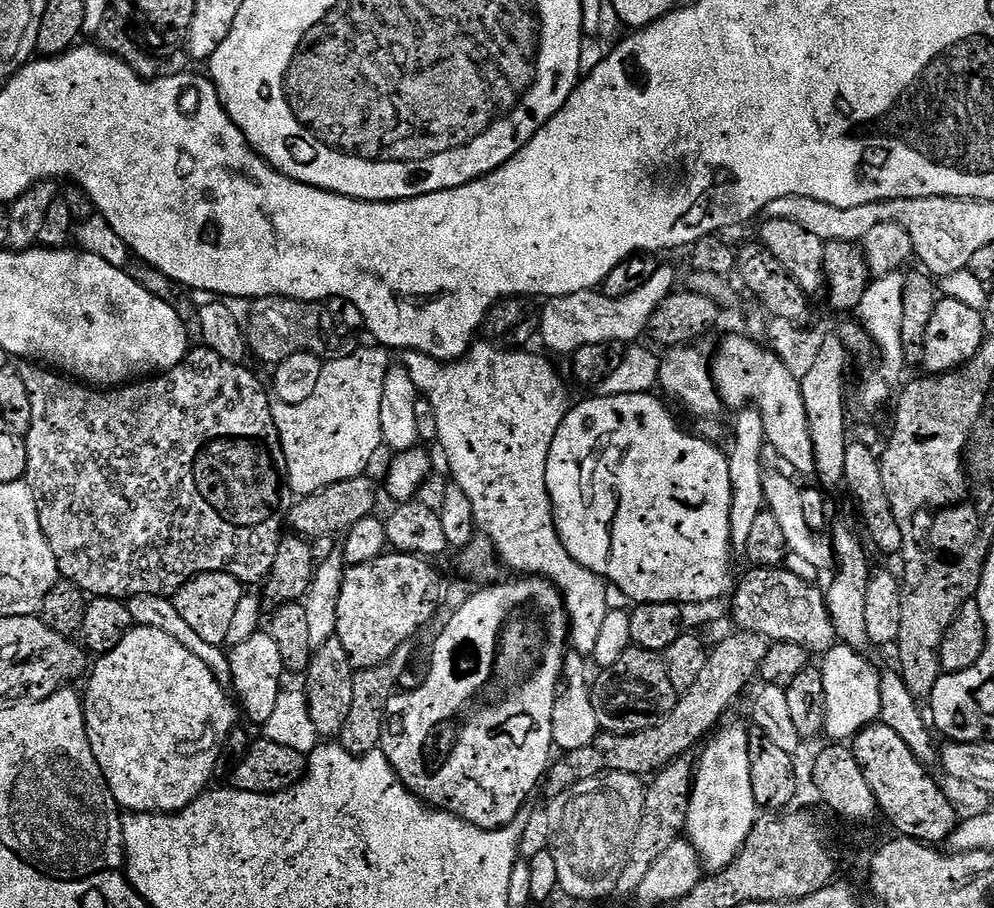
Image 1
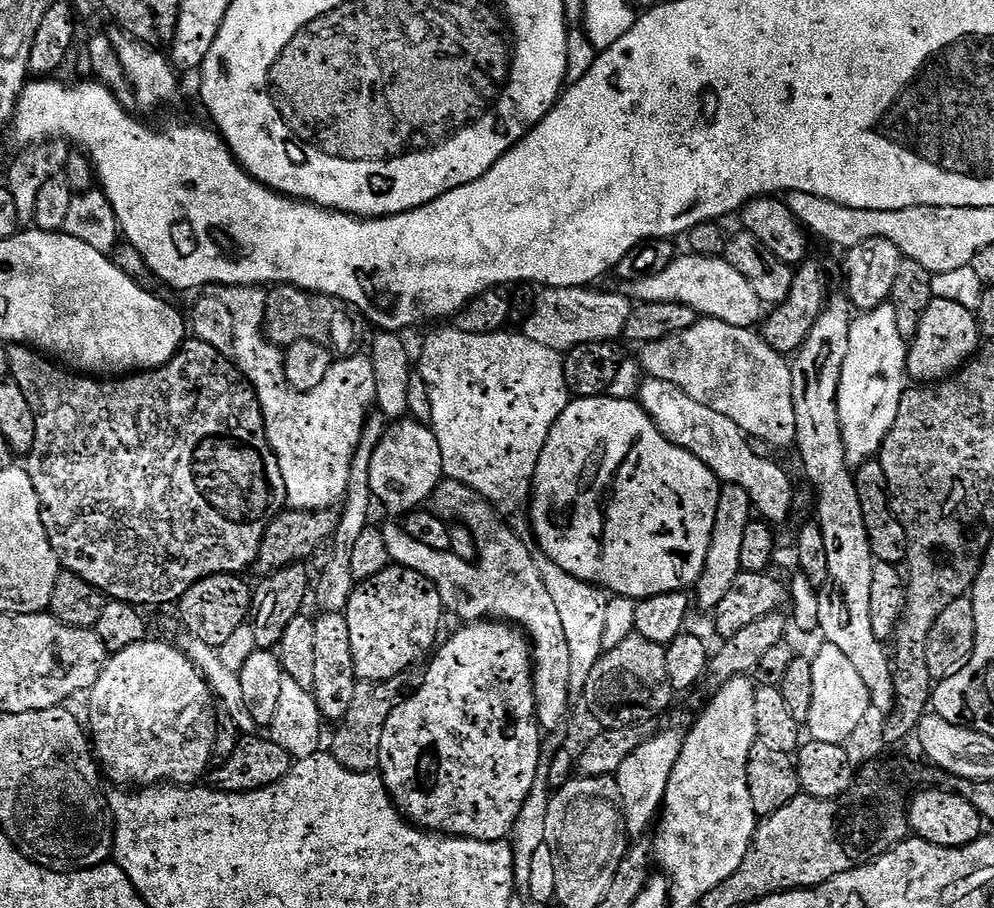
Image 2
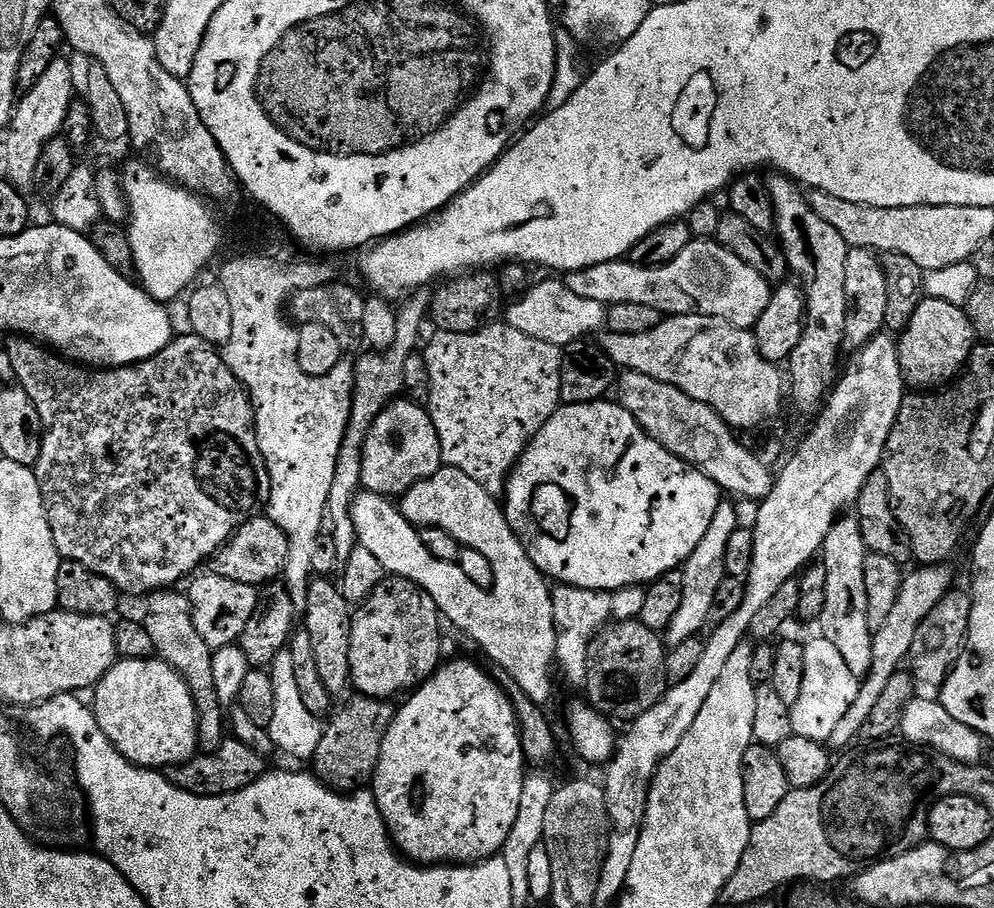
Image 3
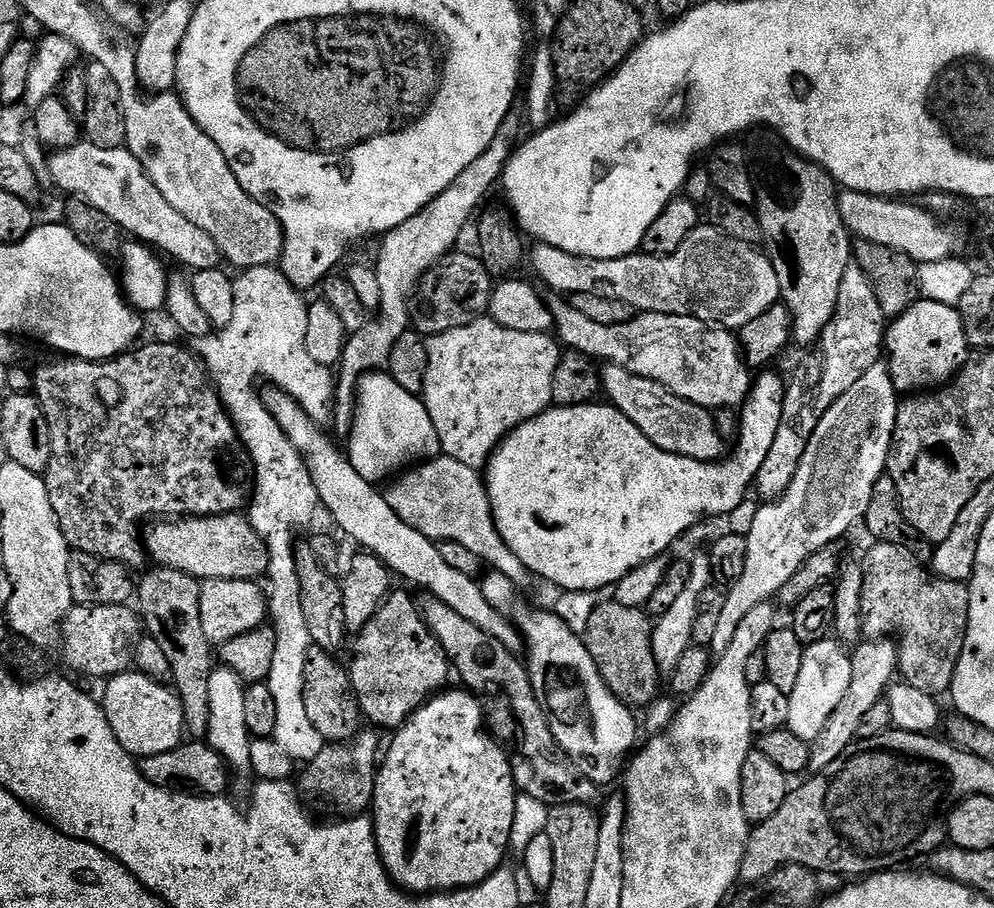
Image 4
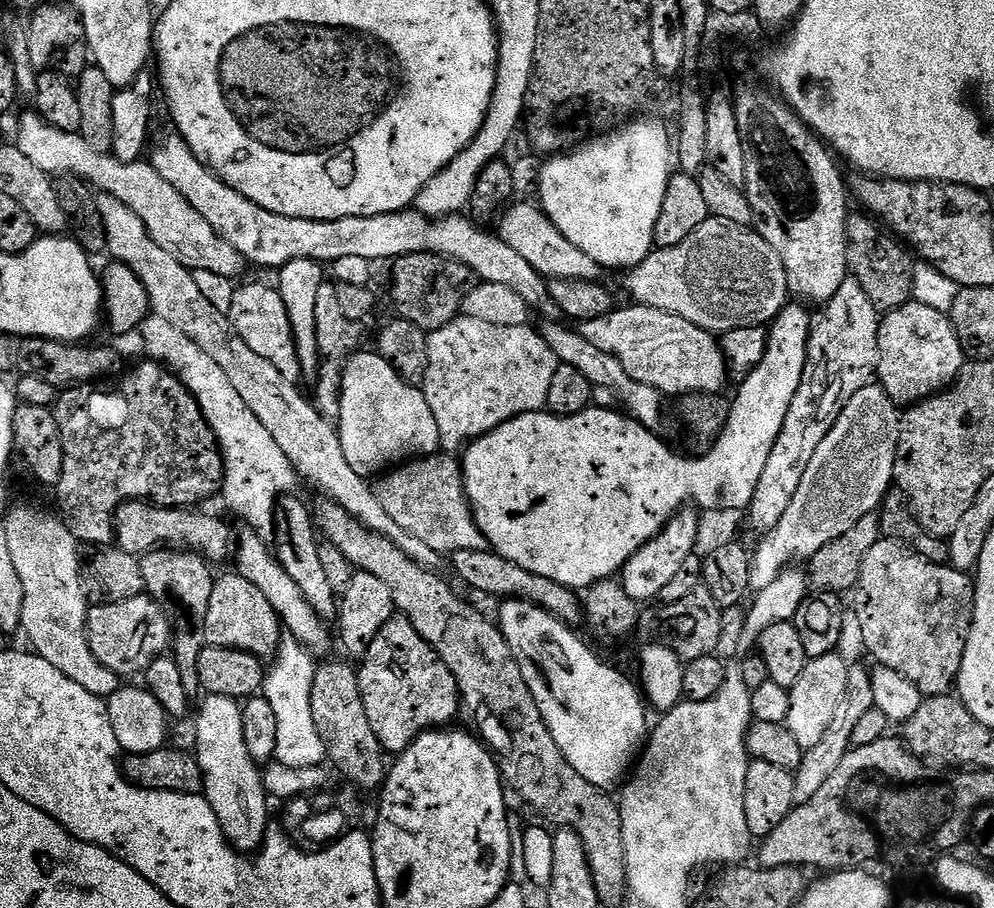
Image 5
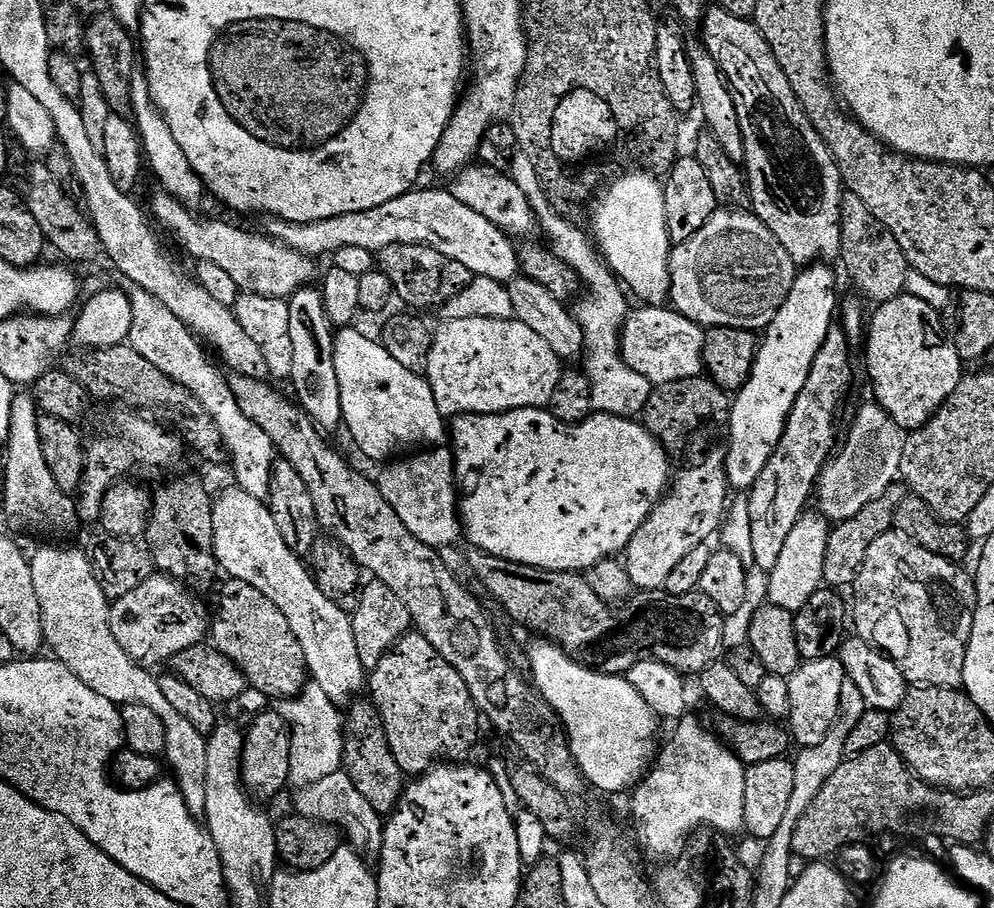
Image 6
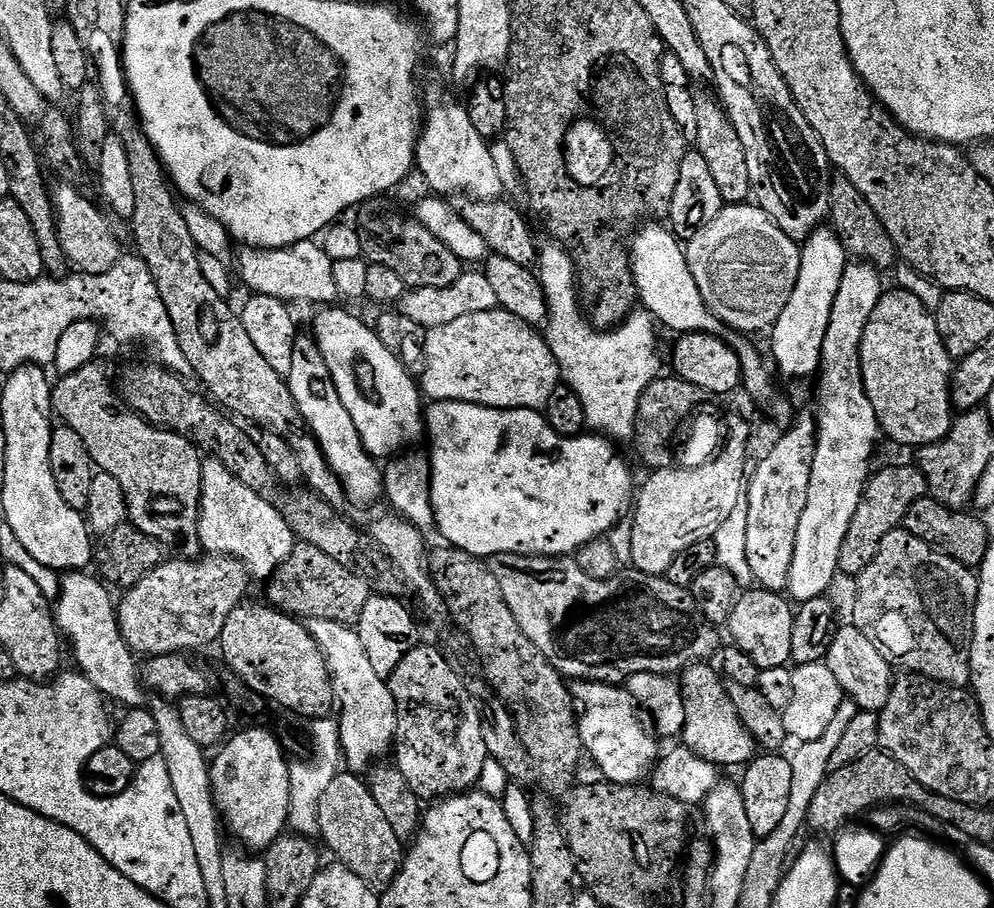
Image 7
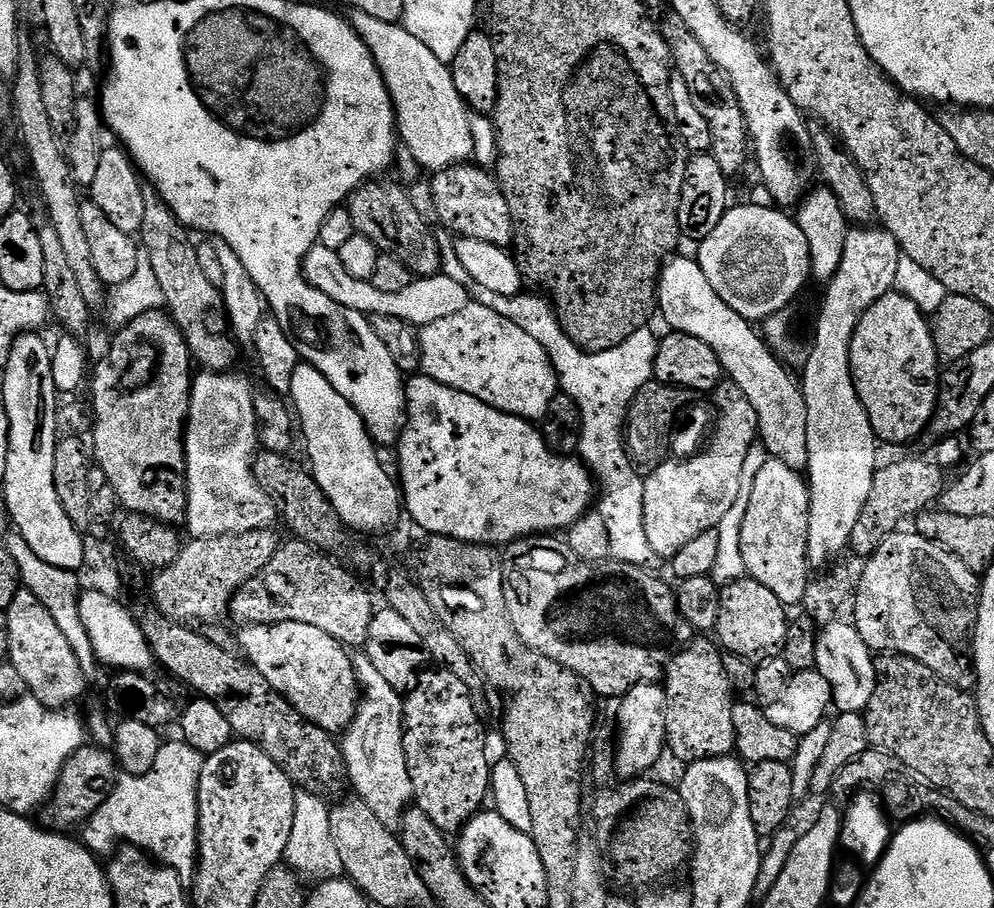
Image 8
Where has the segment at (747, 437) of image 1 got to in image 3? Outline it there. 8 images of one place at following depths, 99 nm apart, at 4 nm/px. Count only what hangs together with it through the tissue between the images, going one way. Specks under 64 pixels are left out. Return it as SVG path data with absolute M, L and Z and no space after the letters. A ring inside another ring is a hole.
M722 502L718 510L714 510L714 518L710 521L710 527L706 529L706 535L702 537L702 542L694 546L694 554L682 565L684 573L684 585L682 586L682 606L678 614L674 614L674 622L670 622L666 633L666 644L669 649L682 646L682 642L697 639L701 635L700 631L704 627L709 627L708 619L716 608L716 595L718 588L722 586L725 577L728 576L726 570L726 548L730 543L730 538L741 527L742 520L736 513L736 508L728 502Z

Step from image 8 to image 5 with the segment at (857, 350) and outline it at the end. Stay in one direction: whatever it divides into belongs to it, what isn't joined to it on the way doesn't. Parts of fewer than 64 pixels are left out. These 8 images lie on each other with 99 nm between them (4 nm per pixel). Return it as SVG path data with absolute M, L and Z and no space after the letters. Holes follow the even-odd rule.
M909 302L900 308L895 308L881 319L876 376L880 387L886 390L886 394L897 406L919 404L920 401L927 400L929 396L949 387L965 363L966 357L958 334L945 313L931 309L930 306Z

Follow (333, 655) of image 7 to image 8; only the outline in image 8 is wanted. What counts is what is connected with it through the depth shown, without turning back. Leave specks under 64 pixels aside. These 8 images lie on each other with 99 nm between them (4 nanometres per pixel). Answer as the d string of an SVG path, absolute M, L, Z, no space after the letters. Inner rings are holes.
M367 654L353 655L352 665L356 667L362 699L356 716L342 736L350 788L366 802L366 806L370 806L370 810L374 810L378 822L396 830L401 827L404 814L415 797L404 749L404 696L392 688L390 682L378 674L378 670L374 670Z

